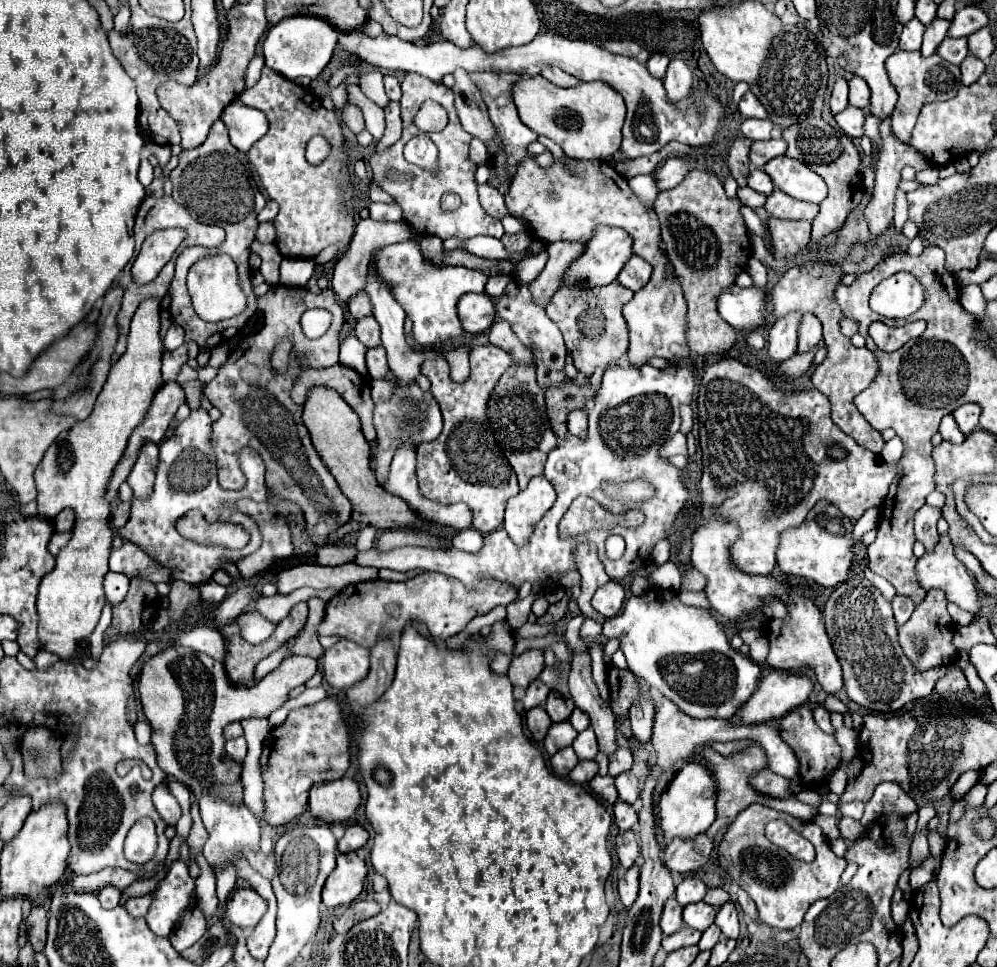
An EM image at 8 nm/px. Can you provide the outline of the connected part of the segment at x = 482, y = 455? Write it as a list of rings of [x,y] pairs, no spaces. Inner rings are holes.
[[[475,346],[471,350],[471,374],[465,382],[453,382],[450,366],[445,358],[425,360],[421,372],[431,380],[431,392],[437,398],[443,412],[443,432],[437,440],[417,446],[417,480],[425,498],[441,504],[465,502],[473,510],[473,528],[481,534],[489,534],[503,524],[505,504],[519,492],[517,476],[509,462],[489,434],[487,400],[489,392],[497,384],[499,376],[513,364],[513,358],[493,346]]]

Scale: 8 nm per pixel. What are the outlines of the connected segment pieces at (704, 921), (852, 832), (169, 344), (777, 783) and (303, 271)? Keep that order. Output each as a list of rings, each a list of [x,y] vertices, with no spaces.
[[[695,902],[695,904],[689,904],[683,908],[685,924],[699,930],[699,932],[707,930],[713,924],[715,914],[717,914],[717,910],[705,902]]]
[[[841,816],[839,820],[839,830],[841,830],[841,836],[845,840],[857,840],[861,834],[863,834],[863,826],[859,820],[853,820],[853,818],[847,818],[847,816]]]
[[[173,324],[169,330],[167,330],[167,336],[165,336],[165,340],[163,340],[163,344],[165,344],[165,350],[175,350],[175,348],[179,348],[183,342],[185,342],[185,332],[177,326],[177,324]]]
[[[761,770],[757,772],[757,776],[753,778],[753,786],[763,792],[763,794],[769,794],[769,796],[775,796],[775,798],[785,798],[789,796],[789,780],[777,776],[775,772],[771,770]]]
[[[283,260],[279,284],[305,286],[313,274],[315,274],[313,260]]]

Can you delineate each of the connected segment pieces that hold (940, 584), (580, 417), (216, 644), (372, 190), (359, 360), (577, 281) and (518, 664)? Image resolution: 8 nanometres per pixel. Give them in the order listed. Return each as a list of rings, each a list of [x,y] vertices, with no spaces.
[[[943,534],[937,542],[937,546],[931,552],[925,552],[919,562],[917,562],[917,574],[919,574],[919,584],[929,590],[929,588],[939,588],[947,594],[949,602],[955,602],[963,610],[971,612],[973,616],[981,614],[981,604],[979,604],[979,592],[973,576],[967,572],[967,568],[955,558],[953,554],[953,542],[947,534]]]
[[[585,410],[571,412],[569,420],[567,420],[567,426],[569,426],[571,434],[575,434],[581,440],[585,440],[585,436],[587,436],[587,412]]]
[[[197,624],[191,628],[185,628],[177,634],[175,640],[177,646],[193,648],[195,652],[203,652],[215,660],[223,660],[225,656],[225,638],[221,632],[207,628],[205,624]]]
[[[369,184],[369,198],[373,202],[393,202],[393,198],[379,184]]]
[[[347,335],[340,343],[339,362],[361,372],[363,376],[365,372],[365,346],[359,342],[355,335]]]
[[[597,226],[593,230],[593,236],[589,238],[589,242],[585,244],[585,252],[579,258],[575,258],[571,262],[571,266],[565,270],[565,274],[561,278],[561,286],[567,286],[567,288],[577,286],[581,290],[589,290],[595,286],[605,286],[605,284],[615,282],[617,274],[621,272],[625,262],[631,258],[631,244],[633,244],[633,240],[621,228]]]
[[[525,650],[523,654],[515,656],[511,660],[511,666],[507,670],[507,678],[513,686],[527,688],[545,668],[543,664],[543,650]]]

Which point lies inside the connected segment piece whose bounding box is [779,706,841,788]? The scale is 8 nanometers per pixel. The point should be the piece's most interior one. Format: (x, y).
(817, 752)

